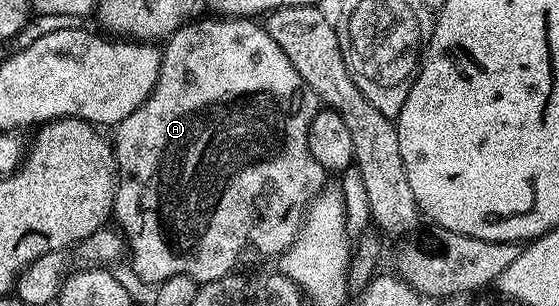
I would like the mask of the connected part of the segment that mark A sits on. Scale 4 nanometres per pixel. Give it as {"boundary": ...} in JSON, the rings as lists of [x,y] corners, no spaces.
{"boundary":[[[249,17],[213,18],[217,19],[201,19],[198,23],[186,21],[168,36],[164,44],[166,47],[161,51],[161,68],[153,92],[147,97],[147,101],[143,101],[143,105],[139,105],[139,109],[135,109],[135,113],[128,115],[115,127],[117,195],[113,199],[113,215],[115,221],[117,219],[121,225],[119,229],[127,242],[128,252],[130,249],[133,253],[134,273],[150,285],[162,283],[167,281],[167,277],[176,275],[191,277],[198,285],[210,283],[230,274],[236,268],[233,266],[244,257],[245,251],[258,251],[261,255],[280,257],[295,241],[310,203],[326,186],[327,172],[311,153],[309,144],[309,130],[319,110],[319,100],[311,85],[307,85],[307,81],[299,77],[299,69],[295,69],[287,53],[283,53],[283,49],[279,49],[279,45],[271,41],[260,22]]]}

